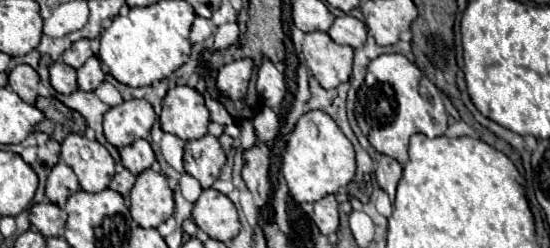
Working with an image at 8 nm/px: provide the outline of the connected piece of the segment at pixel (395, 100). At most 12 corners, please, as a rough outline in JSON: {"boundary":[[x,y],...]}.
{"boundary":[[379,55],[357,91],[369,143],[407,163],[413,133],[447,131],[441,91],[405,55]]}

